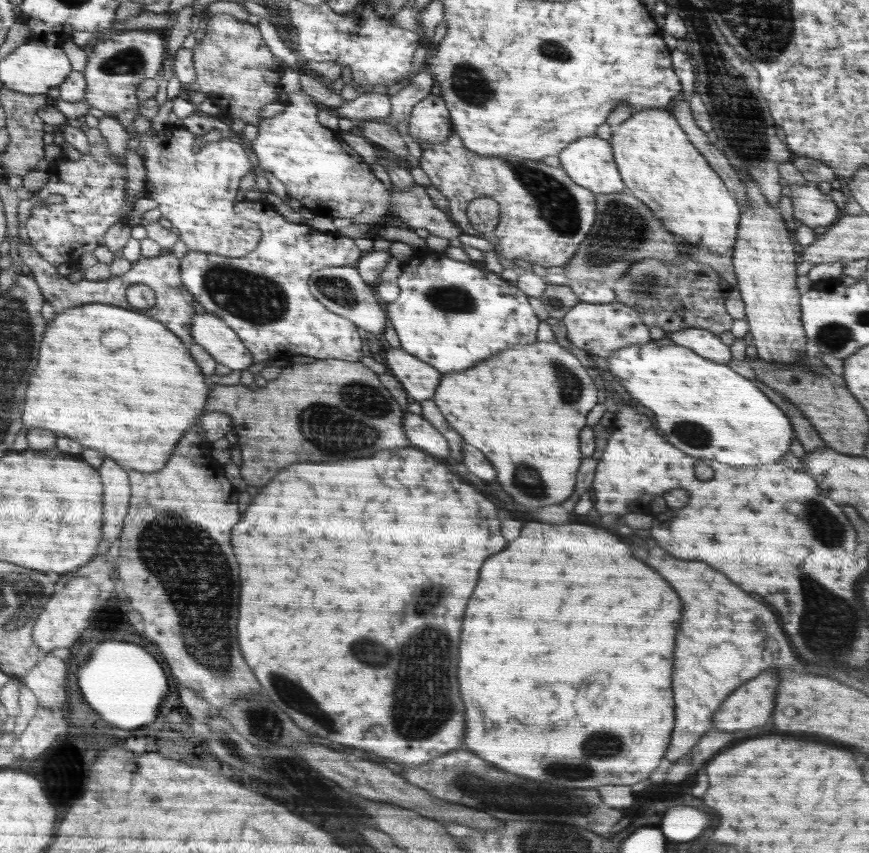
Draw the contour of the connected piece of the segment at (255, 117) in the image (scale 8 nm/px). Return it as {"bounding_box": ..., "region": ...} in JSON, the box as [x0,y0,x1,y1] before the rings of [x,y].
{"bounding_box":[190,12,283,126],"region":[[[207,12],[205,17],[208,19],[206,36],[193,47],[198,80],[193,86],[190,86],[190,89],[194,92],[200,90],[206,93],[218,106],[222,106],[224,112],[228,112],[230,118],[240,118],[246,124],[257,126],[262,119],[259,115],[260,110],[266,104],[277,102],[280,94],[282,94],[282,92],[274,92],[274,90],[280,90],[280,76],[283,75],[283,72],[270,72],[274,68],[274,58],[272,58],[268,46],[262,42],[258,26],[242,22],[232,14],[211,14]]]}

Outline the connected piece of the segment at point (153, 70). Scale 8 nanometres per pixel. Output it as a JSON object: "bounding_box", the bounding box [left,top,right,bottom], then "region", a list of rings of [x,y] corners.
{"bounding_box":[59,30,168,122],"region":[[[119,30],[100,37],[93,44],[94,50],[90,53],[90,62],[85,72],[89,80],[87,98],[83,102],[72,104],[59,102],[59,109],[70,119],[86,116],[90,108],[98,108],[108,115],[118,115],[120,112],[133,110],[141,122],[142,102],[138,96],[139,88],[146,80],[156,78],[162,72],[168,52],[166,40],[158,34],[158,30]]]}

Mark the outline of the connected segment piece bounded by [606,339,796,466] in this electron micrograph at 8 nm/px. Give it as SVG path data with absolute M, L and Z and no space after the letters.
M665 339L651 340L646 344L633 344L628 348L617 350L610 358L606 358L610 366L610 376L616 376L616 382L626 388L632 400L652 410L666 440L678 444L678 448L682 448L682 452L690 452L690 456L718 460L730 466L774 464L788 454L790 444L796 437L793 423L790 422L789 416L786 416L780 408L776 408L750 380L742 378L742 375L730 369L728 363L708 360L695 353L693 349L666 342Z

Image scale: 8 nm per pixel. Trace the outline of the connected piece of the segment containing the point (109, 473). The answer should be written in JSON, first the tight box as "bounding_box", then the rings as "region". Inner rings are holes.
{"bounding_box":[100,458,132,540],"region":[[[112,458],[106,460],[100,472],[106,484],[106,540],[116,540],[120,538],[126,524],[126,516],[130,512],[132,480],[126,468],[122,468]]]}

